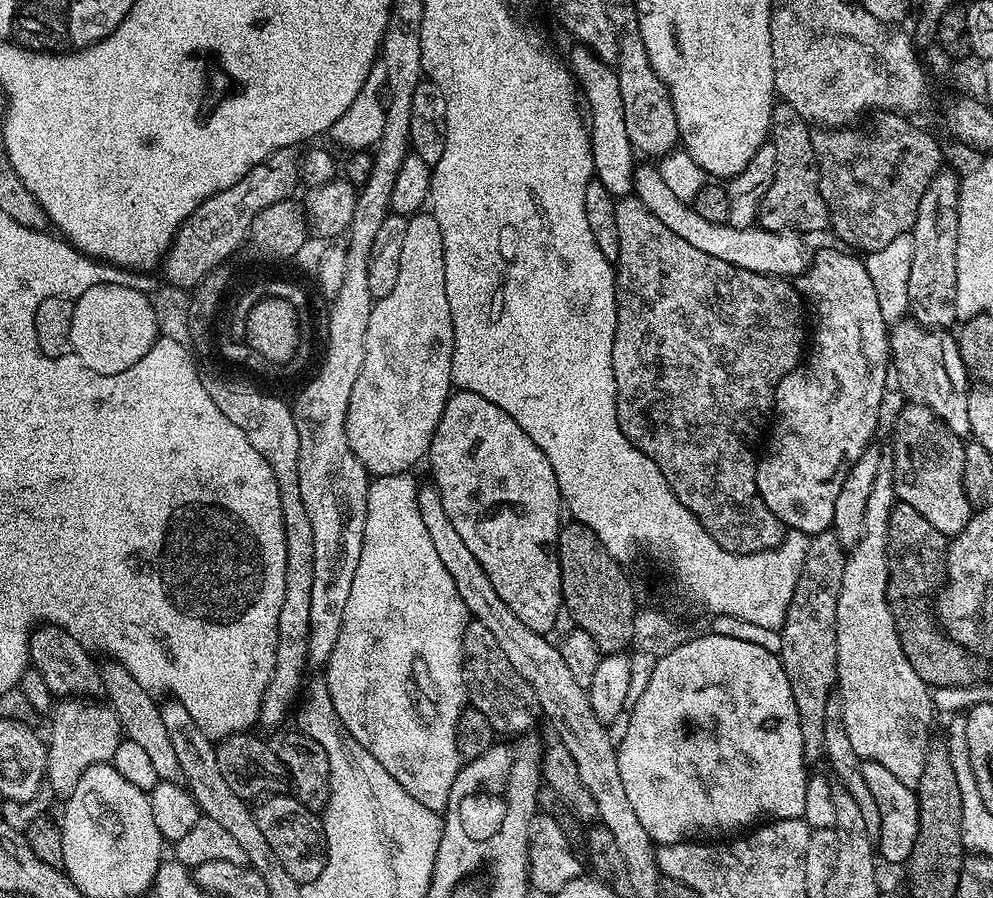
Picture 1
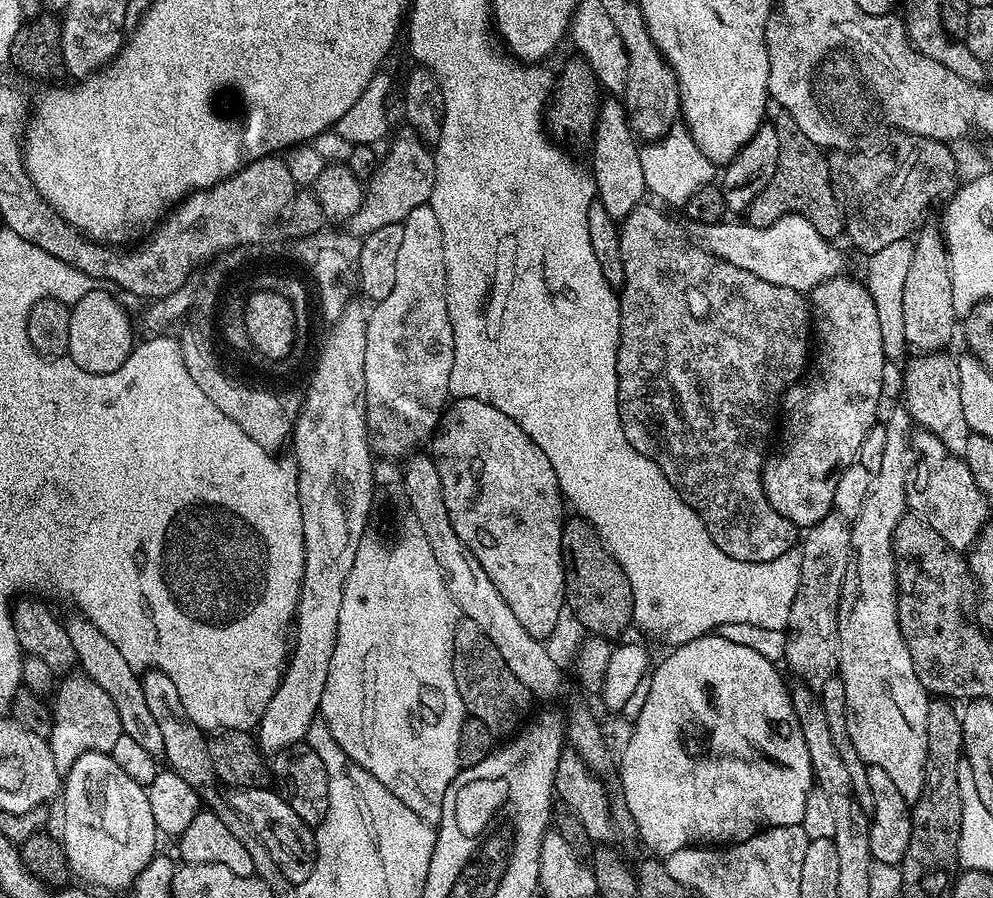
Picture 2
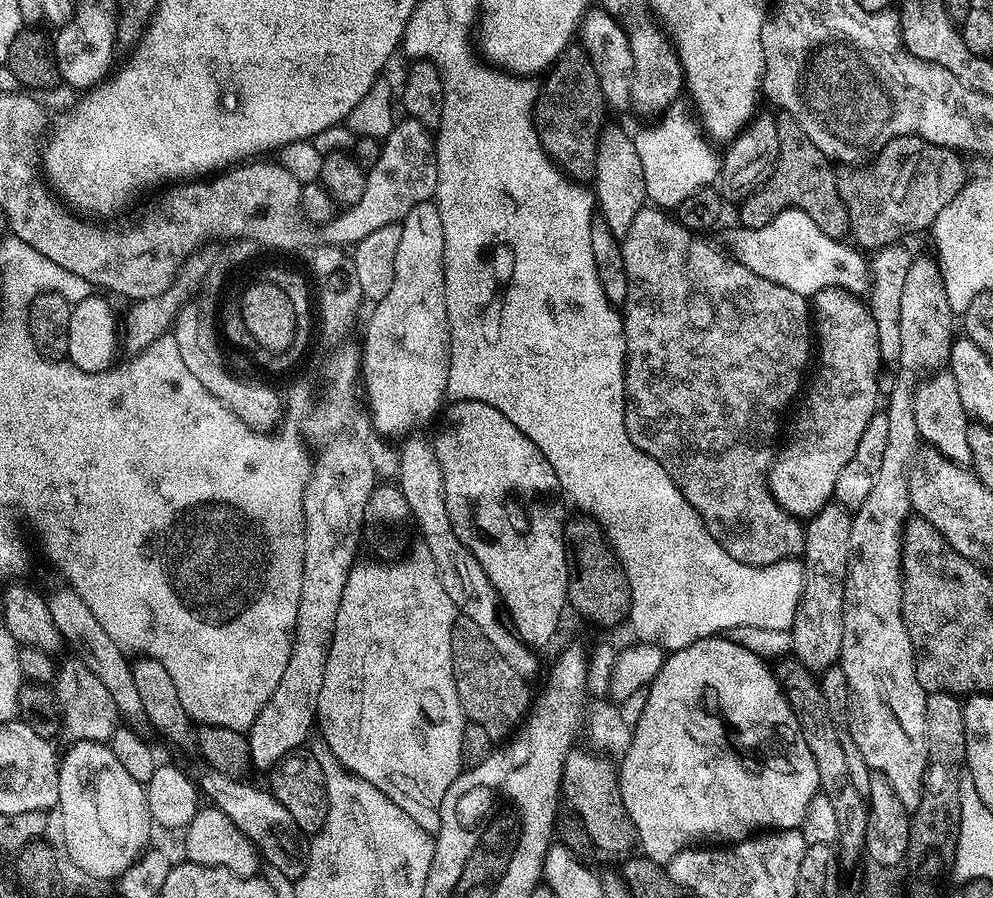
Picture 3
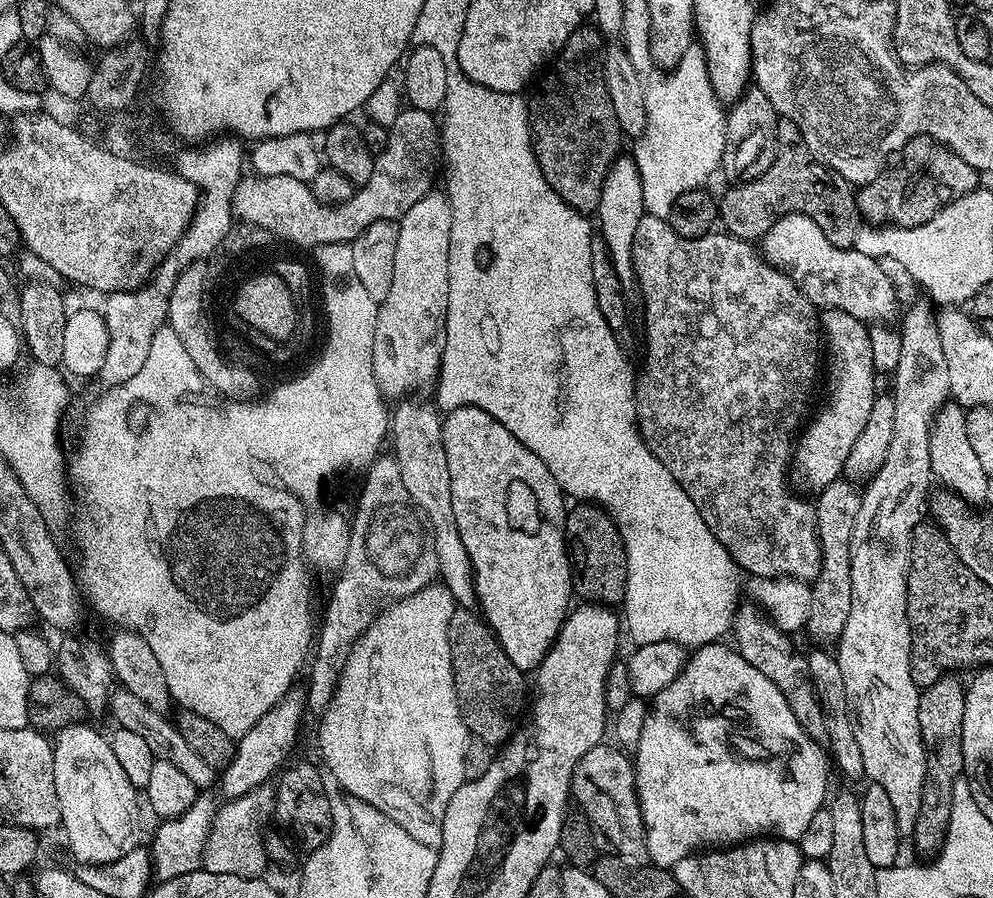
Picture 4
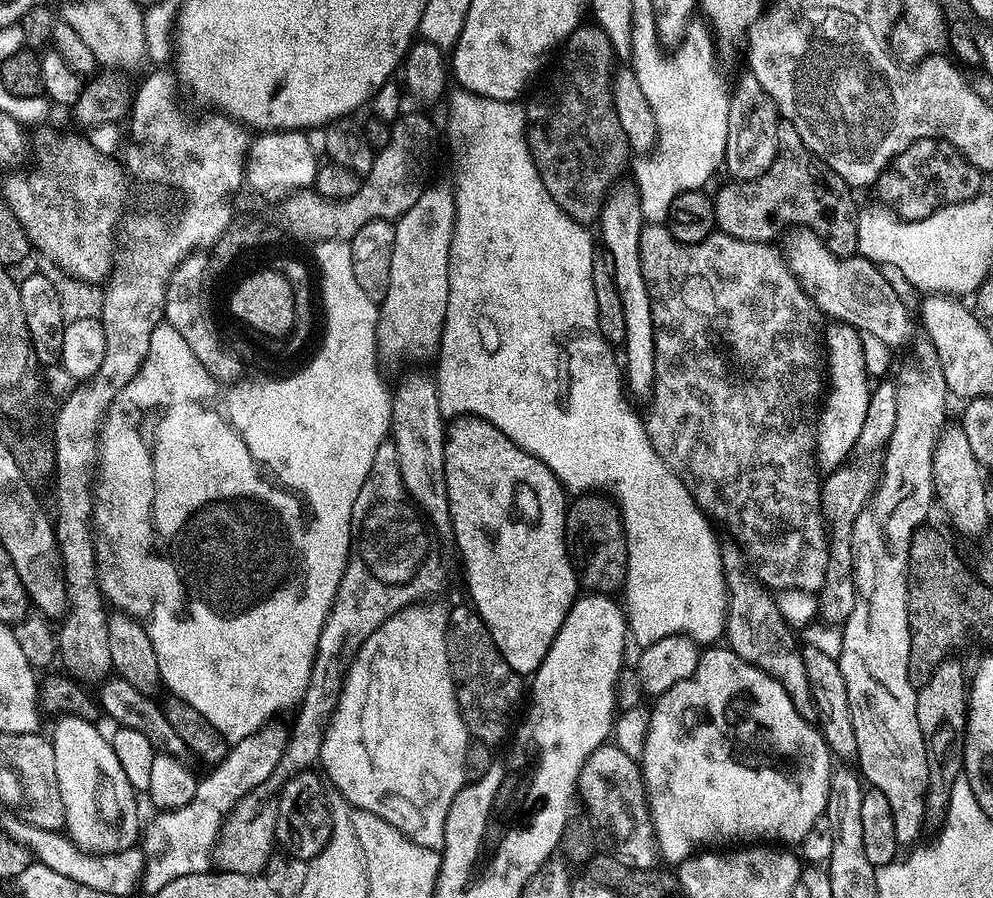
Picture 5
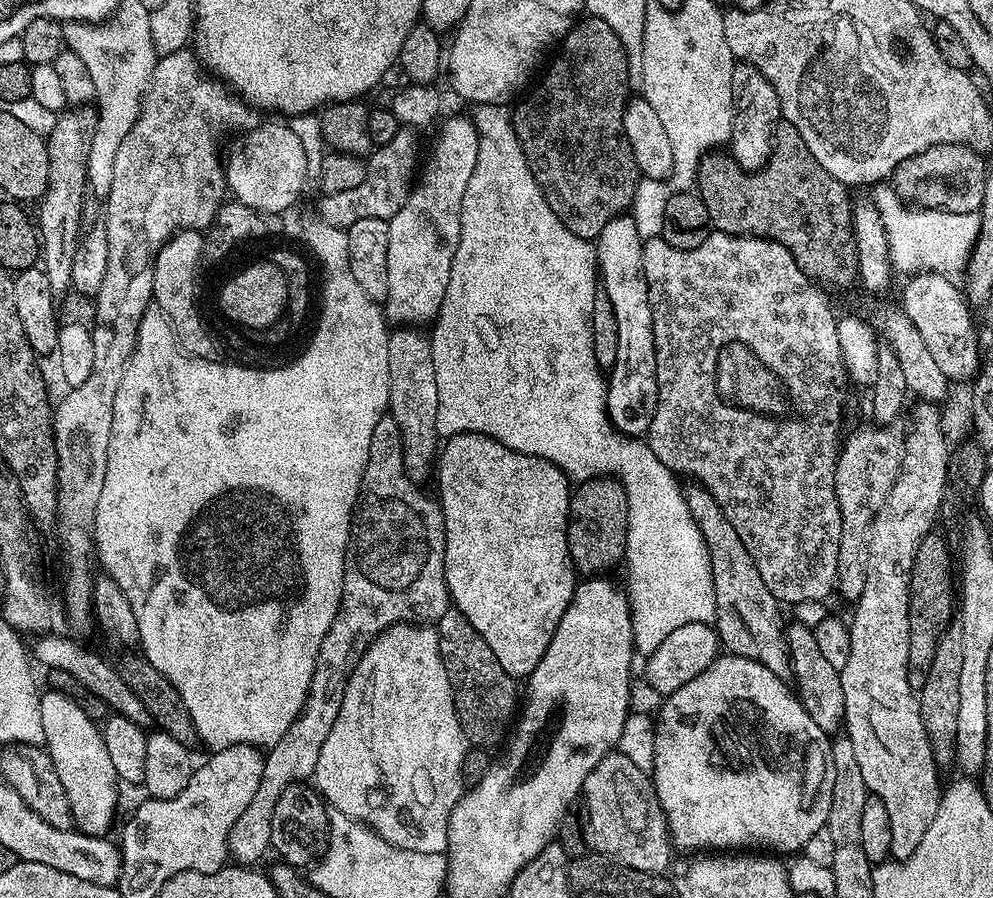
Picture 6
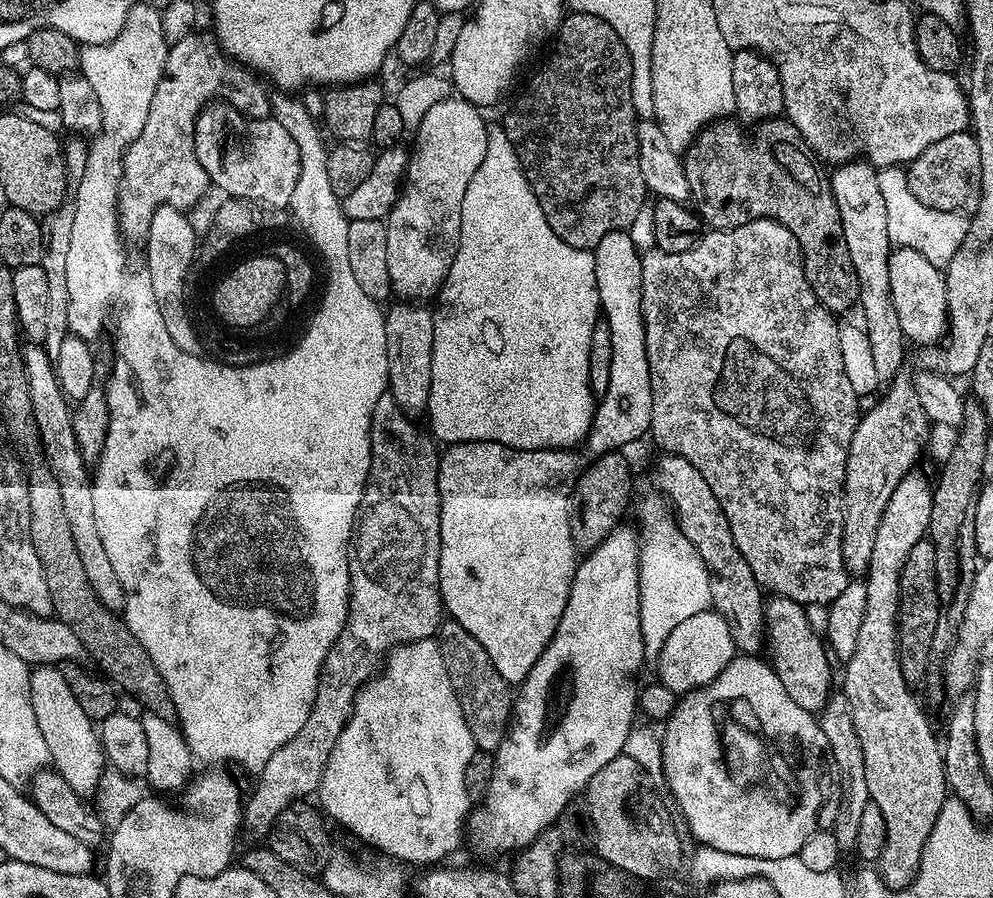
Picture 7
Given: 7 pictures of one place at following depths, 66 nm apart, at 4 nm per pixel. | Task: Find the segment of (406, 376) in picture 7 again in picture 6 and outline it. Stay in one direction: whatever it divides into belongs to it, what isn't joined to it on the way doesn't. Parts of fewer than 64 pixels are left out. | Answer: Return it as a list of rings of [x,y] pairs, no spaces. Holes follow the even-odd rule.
[[[400,326],[389,333],[388,338],[388,357],[390,358],[390,394],[388,395],[388,412],[398,422],[400,440],[404,443],[404,465],[407,466],[409,475],[417,482],[424,481],[426,476],[431,477],[434,472],[434,461],[438,456],[438,437],[436,435],[436,419],[438,418],[438,382],[434,378],[434,358],[432,357],[432,341],[424,333],[412,326]]]

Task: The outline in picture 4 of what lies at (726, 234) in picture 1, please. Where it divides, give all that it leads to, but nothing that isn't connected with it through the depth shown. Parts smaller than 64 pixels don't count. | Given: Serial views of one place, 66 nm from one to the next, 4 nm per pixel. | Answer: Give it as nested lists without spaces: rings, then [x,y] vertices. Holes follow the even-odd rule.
[[[795,212],[789,216],[783,216],[762,237],[758,244],[759,251],[768,263],[773,264],[779,272],[791,278],[802,290],[802,294],[809,302],[820,310],[835,310],[850,314],[850,318],[858,318],[863,324],[880,326],[883,320],[892,320],[896,316],[896,288],[892,285],[890,277],[884,273],[884,268],[875,256],[867,256],[857,252],[855,248],[838,248],[818,230],[818,224]]]

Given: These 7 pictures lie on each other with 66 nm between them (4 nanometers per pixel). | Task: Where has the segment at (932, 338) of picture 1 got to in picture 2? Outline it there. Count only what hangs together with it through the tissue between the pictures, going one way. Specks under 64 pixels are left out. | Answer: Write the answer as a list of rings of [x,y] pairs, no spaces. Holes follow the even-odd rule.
[[[943,351],[929,352],[927,354],[913,355],[913,360],[907,361],[908,369],[904,372],[904,400],[903,407],[908,409],[913,425],[919,426],[923,431],[934,434],[940,439],[953,456],[963,457],[966,450],[966,438],[970,434],[966,414],[962,414],[962,390],[958,390],[958,370],[953,357],[944,356]]]

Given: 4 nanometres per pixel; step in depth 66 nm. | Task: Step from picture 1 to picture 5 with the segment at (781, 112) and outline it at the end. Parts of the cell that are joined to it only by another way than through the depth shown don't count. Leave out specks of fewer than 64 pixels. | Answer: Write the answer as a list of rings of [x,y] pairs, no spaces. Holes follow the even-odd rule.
[[[781,119],[778,126],[778,150],[770,170],[766,170],[766,174],[753,180],[732,180],[727,183],[722,185],[717,192],[714,192],[712,205],[716,215],[717,229],[725,232],[728,236],[733,236],[739,240],[767,244],[775,241],[776,228],[784,228],[787,224],[801,224],[802,227],[812,231],[809,233],[819,237],[825,247],[836,257],[857,255],[856,214],[858,203],[856,204],[855,198],[852,197],[854,195],[853,189],[808,149],[806,142],[802,142],[798,130],[794,130],[794,126],[788,120]]]

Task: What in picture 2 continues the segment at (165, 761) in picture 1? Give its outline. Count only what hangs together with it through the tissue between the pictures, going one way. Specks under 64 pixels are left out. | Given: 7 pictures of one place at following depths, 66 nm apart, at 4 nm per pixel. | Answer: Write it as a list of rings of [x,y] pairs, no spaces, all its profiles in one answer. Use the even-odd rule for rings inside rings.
[[[74,614],[69,621],[65,621],[65,628],[74,646],[76,659],[81,671],[106,694],[113,699],[114,708],[118,712],[119,721],[122,724],[122,734],[133,738],[134,742],[140,743],[147,751],[155,756],[161,755],[164,751],[162,742],[162,730],[150,711],[150,706],[143,697],[141,680],[137,669],[130,666],[126,658],[118,651],[118,646],[107,638],[102,630],[94,626],[92,622],[79,614]]]

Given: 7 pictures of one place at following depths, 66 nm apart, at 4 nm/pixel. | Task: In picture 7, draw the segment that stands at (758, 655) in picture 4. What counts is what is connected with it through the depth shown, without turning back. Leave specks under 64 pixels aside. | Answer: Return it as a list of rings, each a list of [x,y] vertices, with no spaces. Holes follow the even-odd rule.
[[[671,454],[661,457],[656,464],[656,484],[674,509],[676,525],[682,530],[682,534],[686,534],[686,538],[690,538],[694,550],[698,550],[706,566],[710,578],[712,608],[722,618],[726,618],[730,634],[741,653],[759,653],[759,648],[766,644],[765,589],[760,587],[758,578],[754,578],[750,562],[742,558],[742,550],[738,550],[738,542],[734,542],[734,534],[730,534],[730,522],[726,522],[724,508],[714,490],[706,486],[706,478],[702,478],[702,474],[698,474],[698,470],[694,470],[694,466],[686,462],[686,458]]]

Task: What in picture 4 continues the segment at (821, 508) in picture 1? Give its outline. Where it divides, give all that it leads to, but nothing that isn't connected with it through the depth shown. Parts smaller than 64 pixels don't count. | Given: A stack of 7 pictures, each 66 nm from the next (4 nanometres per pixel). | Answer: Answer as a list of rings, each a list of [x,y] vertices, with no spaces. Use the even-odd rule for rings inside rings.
[[[828,310],[822,316],[822,332],[826,337],[826,348],[832,351],[832,373],[828,376],[828,397],[820,408],[820,413],[812,420],[812,425],[803,429],[798,443],[794,448],[794,472],[808,488],[819,490],[830,482],[841,479],[846,458],[850,458],[850,449],[858,434],[866,427],[866,418],[870,414],[870,406],[874,406],[874,398],[878,395],[876,379],[878,373],[872,365],[872,337],[869,325],[863,324],[858,318],[850,318],[850,314]]]

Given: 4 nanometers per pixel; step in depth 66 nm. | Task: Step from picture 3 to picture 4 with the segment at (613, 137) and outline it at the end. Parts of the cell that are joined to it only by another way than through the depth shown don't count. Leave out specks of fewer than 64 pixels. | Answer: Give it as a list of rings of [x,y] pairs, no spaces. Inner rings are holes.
[[[626,154],[621,155],[612,164],[611,170],[608,171],[606,182],[603,183],[596,218],[600,220],[600,228],[598,224],[598,230],[607,244],[614,270],[617,271],[619,281],[622,282],[626,290],[635,287],[636,275],[633,268],[633,242],[635,231],[638,230],[638,224],[645,214],[639,168],[633,157]]]

